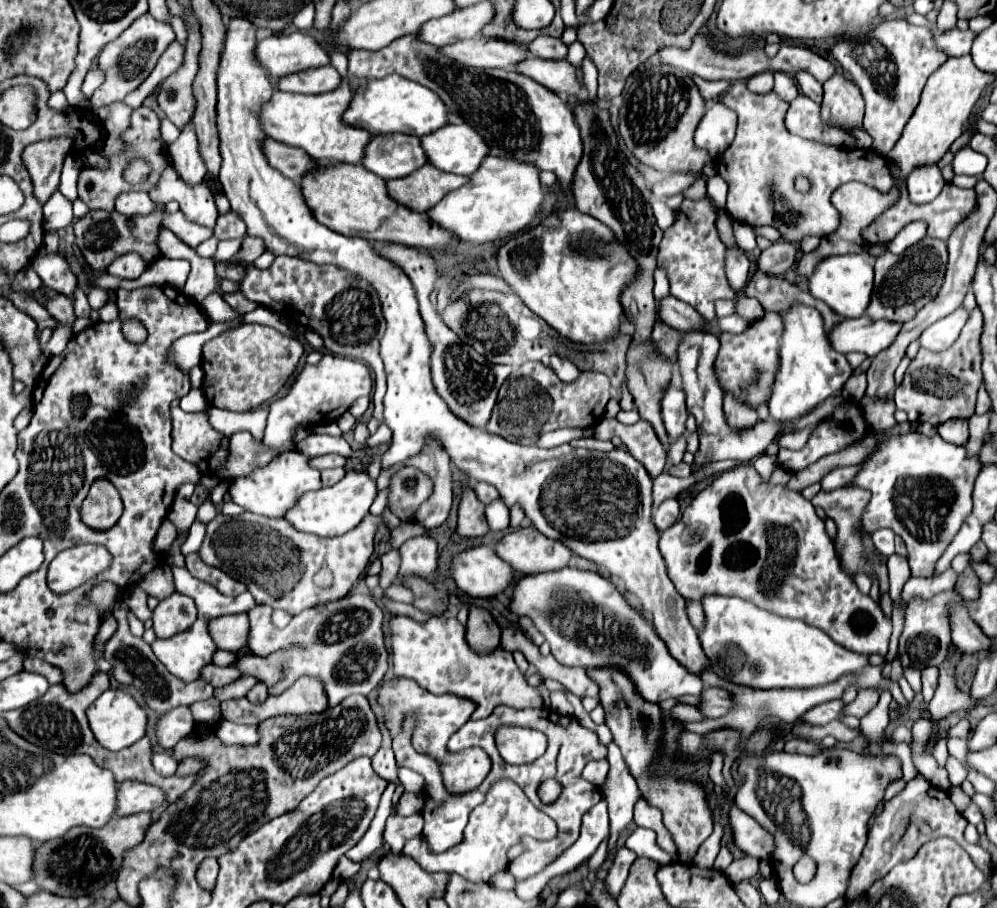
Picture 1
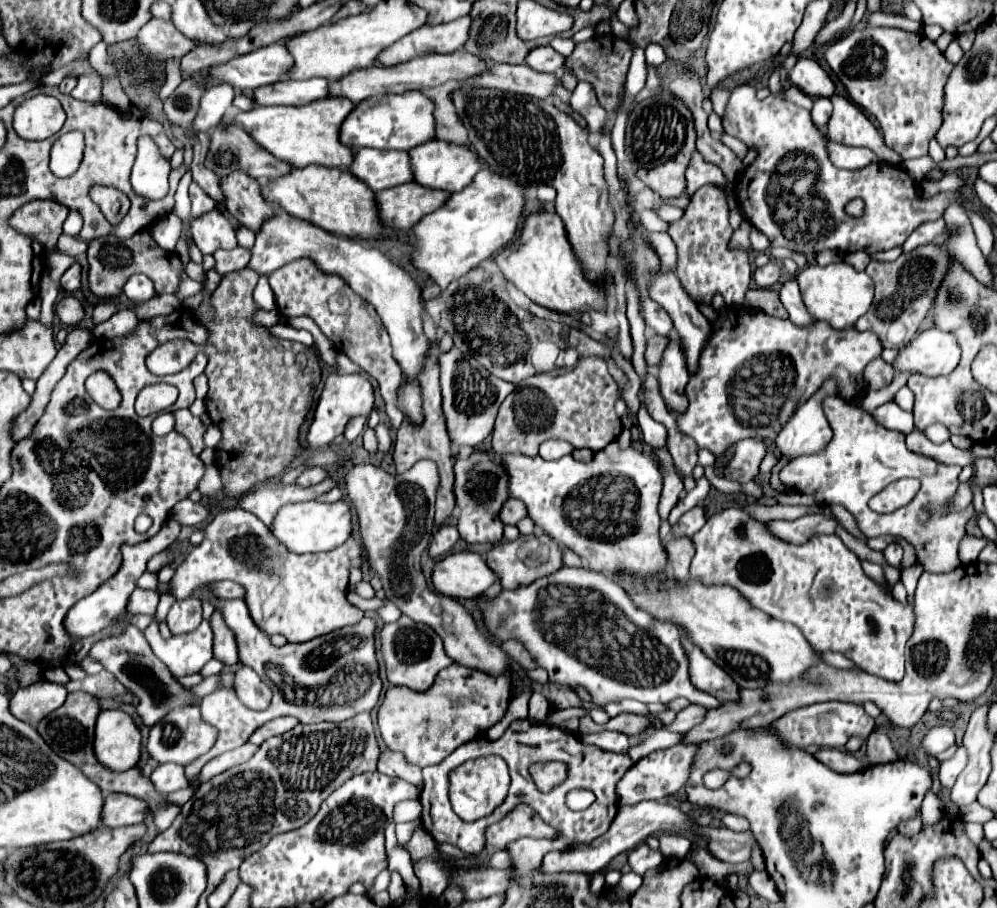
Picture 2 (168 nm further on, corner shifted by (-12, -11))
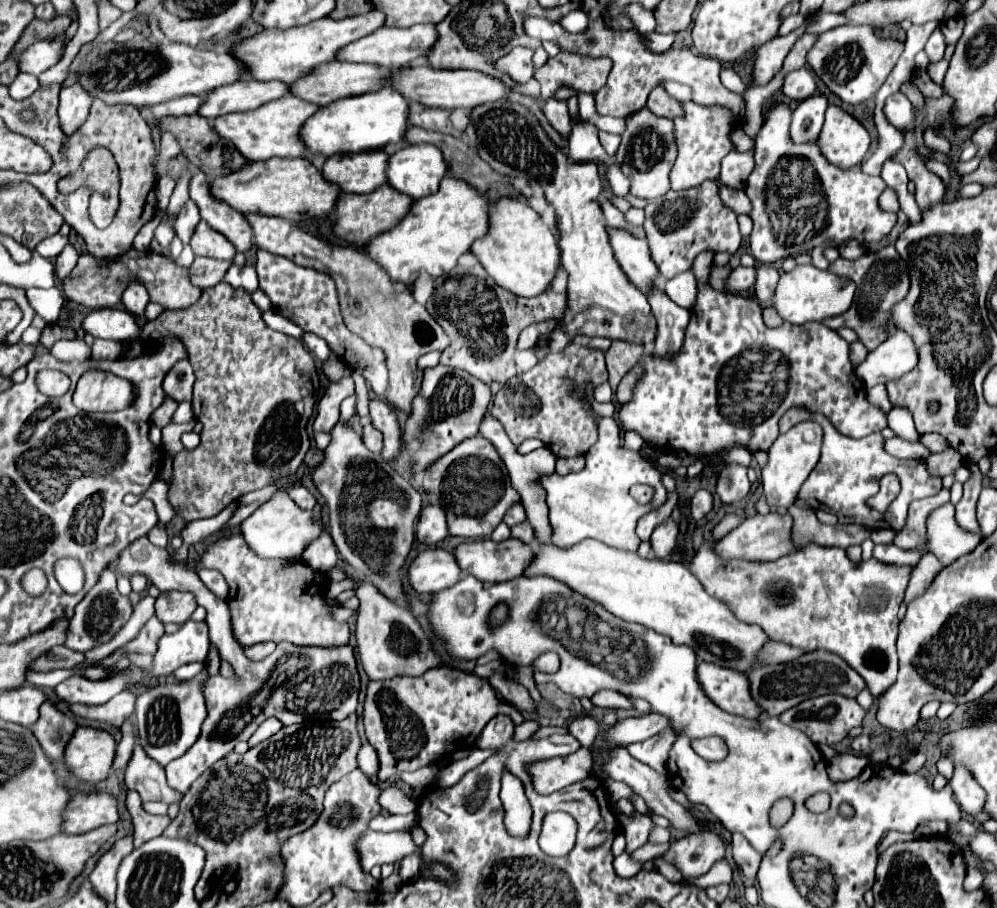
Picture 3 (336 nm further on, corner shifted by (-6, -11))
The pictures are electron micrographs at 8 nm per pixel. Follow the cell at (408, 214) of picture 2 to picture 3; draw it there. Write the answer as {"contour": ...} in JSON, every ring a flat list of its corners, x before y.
{"contour":[[380,185,376,191,368,193,368,195,346,195,340,193,336,207,334,207,334,223,332,223,332,231,338,239,352,243,352,245,364,245,366,241,370,241,374,235,394,227,394,223,406,215,406,211,410,209,412,199,408,195,398,195,398,191,394,191,390,185]]}

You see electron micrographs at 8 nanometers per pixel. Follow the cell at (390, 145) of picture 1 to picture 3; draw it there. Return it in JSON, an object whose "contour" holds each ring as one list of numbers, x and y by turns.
{"contour":[[384,151,332,155,326,159,322,175,344,193,370,193,374,187,386,183,386,159]]}

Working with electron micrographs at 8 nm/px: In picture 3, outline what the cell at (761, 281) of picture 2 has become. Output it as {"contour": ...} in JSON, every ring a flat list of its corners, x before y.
{"contour":[[740,265,734,267,726,277,724,289,726,293,740,293,740,291,748,291,752,285,754,285,754,269]]}

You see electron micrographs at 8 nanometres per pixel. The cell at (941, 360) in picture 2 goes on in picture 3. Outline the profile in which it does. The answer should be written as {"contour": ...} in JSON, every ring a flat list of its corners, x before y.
{"contour":[[896,331,884,343,880,343,868,357,854,367,854,375,864,381,866,387,874,387,878,383,888,383,912,371,918,363,918,353,914,351,914,343,910,335,904,331]]}

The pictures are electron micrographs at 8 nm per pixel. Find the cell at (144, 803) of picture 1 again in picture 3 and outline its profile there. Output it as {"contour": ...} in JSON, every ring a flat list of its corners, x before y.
{"contour":[[108,793,74,795,62,811,62,833,66,835,80,835,108,823,118,823,116,799]]}

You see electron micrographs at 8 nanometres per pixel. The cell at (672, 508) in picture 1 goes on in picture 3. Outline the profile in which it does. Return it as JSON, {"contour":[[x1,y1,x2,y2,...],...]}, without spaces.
{"contour":[[698,489,698,491,694,493,692,501,690,501,690,515,692,515,692,519,698,521,698,519,702,519,706,513,710,513,712,503,714,503,712,493,708,493,706,489]]}

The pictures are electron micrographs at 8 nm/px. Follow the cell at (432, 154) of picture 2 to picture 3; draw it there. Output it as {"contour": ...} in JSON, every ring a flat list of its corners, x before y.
{"contour":[[408,145,388,159,386,179,396,191,420,199,438,191,440,179,446,175,446,161,438,149,430,145]]}

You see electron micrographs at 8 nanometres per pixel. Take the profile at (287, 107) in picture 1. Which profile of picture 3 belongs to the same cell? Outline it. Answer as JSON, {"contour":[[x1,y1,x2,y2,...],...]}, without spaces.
{"contour":[[284,95,252,111,228,113,228,115,216,117,212,119,212,127,222,139,228,139,230,143,234,143,240,155,246,157,248,161,262,161,270,157,310,157,310,153,306,153,304,143,300,143,298,131,302,123,316,111,318,107,314,107,312,103,294,99,292,95]]}

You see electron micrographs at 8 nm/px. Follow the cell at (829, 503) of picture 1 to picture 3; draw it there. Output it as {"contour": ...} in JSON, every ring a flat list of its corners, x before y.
{"contour":[[778,513,756,515,756,517,750,517,744,523,740,523,736,529,732,529,722,539,718,539,714,551,724,561,730,561,730,559,774,561,782,555,788,555,794,549,794,545,790,541,790,529,792,529,792,517,790,515,778,515]]}

